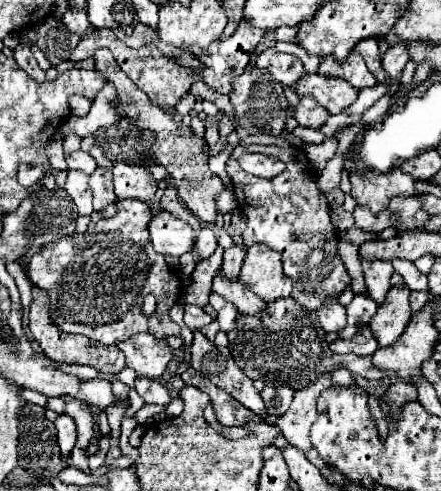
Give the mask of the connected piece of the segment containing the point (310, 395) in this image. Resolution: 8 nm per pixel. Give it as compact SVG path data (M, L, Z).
M322 375L310 387L296 391L290 409L284 415L280 415L278 421L276 421L276 425L280 427L280 431L288 439L288 443L296 445L296 449L300 449L302 453L308 453L310 449L314 449L314 445L308 439L308 435L310 435L312 423L318 417L318 413L316 413L316 399L330 385L332 385L330 375Z

